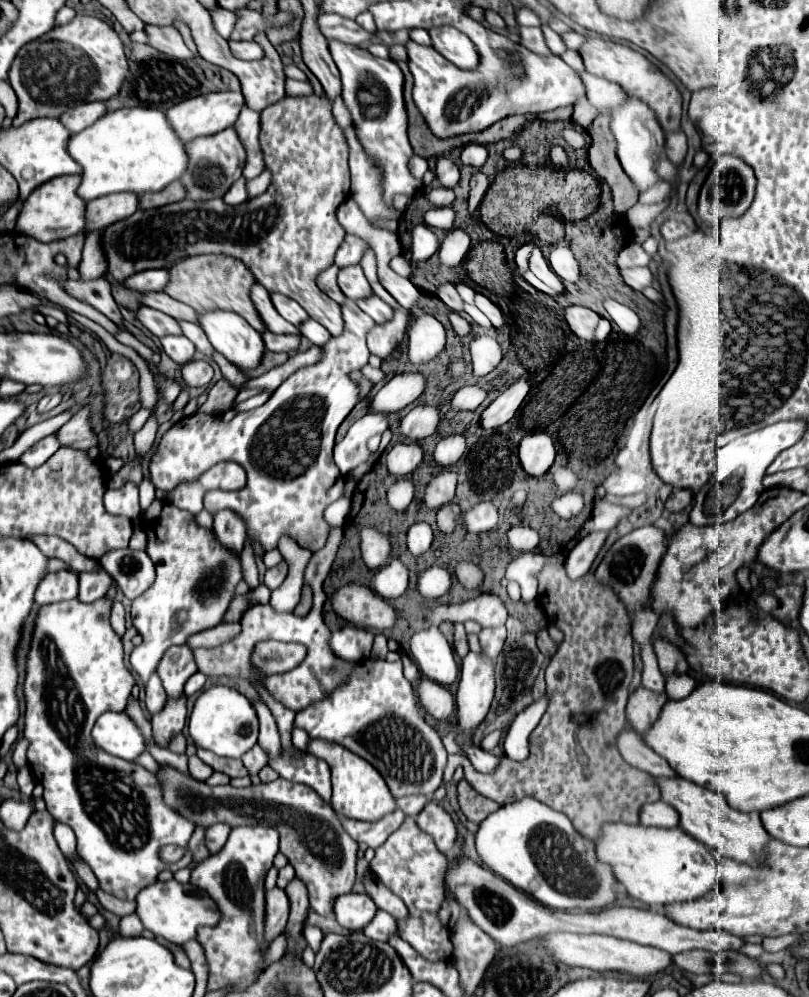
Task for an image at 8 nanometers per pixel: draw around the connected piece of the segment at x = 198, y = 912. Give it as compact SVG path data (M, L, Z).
M176 879L160 883L156 881L154 885L146 887L142 893L138 893L136 897L136 913L142 919L144 927L148 931L152 931L154 935L162 935L164 939L168 939L170 943L186 943L198 937L198 927L214 927L218 925L218 921L222 919L218 905L214 905L214 899L210 899L210 895L192 885L192 883L178 883Z

